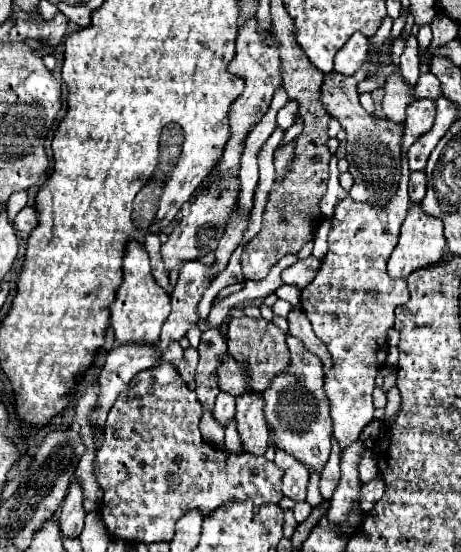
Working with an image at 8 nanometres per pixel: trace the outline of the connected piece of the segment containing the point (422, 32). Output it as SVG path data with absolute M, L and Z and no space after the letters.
M426 24L419 28L419 32L417 34L418 46L419 46L419 56L422 58L425 50L430 45L432 40L432 31L431 25Z

